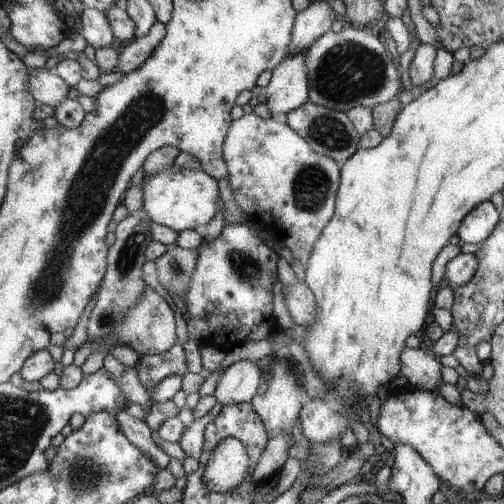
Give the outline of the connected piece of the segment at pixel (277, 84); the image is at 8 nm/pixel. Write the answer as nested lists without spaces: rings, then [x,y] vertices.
[[[308,50],[288,55],[276,68],[272,68],[271,80],[264,90],[273,118],[283,119],[288,112],[309,102],[306,54]]]

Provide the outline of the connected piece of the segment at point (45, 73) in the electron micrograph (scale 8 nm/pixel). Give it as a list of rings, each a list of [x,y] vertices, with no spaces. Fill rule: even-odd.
[[[33,67],[28,71],[28,88],[32,91],[32,96],[36,97],[41,104],[48,104],[56,108],[74,95],[74,91],[59,74],[53,71]]]

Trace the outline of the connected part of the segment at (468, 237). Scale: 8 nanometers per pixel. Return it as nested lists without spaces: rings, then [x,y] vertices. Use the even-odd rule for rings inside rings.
[[[484,201],[468,212],[456,234],[462,242],[481,243],[491,235],[498,223],[498,208],[495,208],[491,201]]]

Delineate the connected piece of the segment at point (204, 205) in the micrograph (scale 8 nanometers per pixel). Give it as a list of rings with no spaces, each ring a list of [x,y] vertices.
[[[168,166],[158,174],[143,178],[141,208],[150,216],[153,223],[158,223],[176,232],[195,229],[200,224],[208,224],[220,208],[220,190],[214,177],[210,178],[204,170],[174,168]]]

